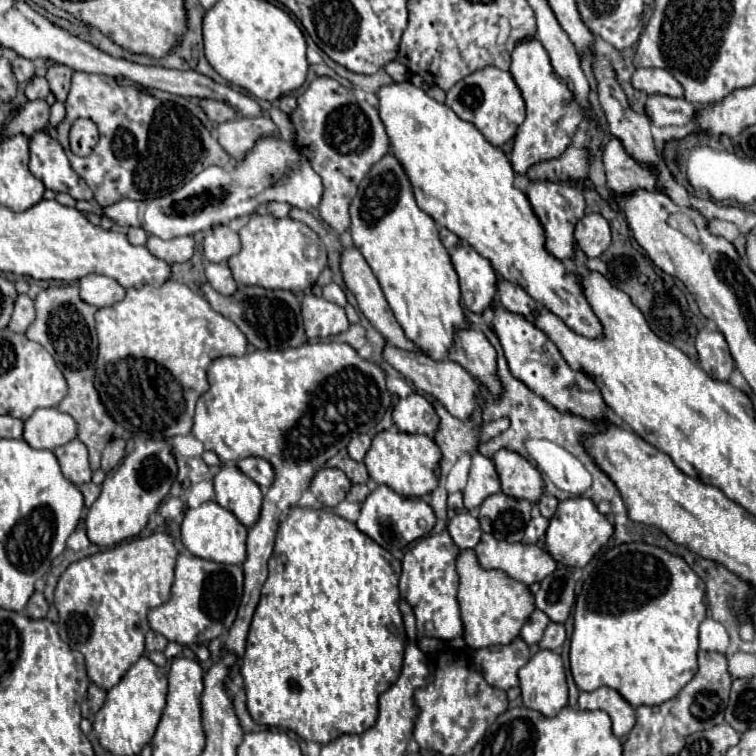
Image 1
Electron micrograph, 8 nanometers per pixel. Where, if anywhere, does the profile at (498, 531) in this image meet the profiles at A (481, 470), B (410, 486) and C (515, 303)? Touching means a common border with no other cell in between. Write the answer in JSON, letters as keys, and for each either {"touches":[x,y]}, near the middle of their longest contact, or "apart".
{"A":{"touches":[486,498]},"B":"apart","C":"apart"}

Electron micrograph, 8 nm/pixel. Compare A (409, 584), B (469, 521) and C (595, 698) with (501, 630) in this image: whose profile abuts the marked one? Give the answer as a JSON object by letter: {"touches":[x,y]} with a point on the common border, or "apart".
{"A":{"touches":[457,591]},"B":{"touches":[466,548]},"C":"apart"}

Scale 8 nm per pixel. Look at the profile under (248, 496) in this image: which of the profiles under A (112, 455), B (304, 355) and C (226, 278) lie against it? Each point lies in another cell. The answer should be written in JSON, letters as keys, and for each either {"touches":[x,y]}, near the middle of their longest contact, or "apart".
{"A":"apart","B":{"touches":[259,511]},"C":"apart"}

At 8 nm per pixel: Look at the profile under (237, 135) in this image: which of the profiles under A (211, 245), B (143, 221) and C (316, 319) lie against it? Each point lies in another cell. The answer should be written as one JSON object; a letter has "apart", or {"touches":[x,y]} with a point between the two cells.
{"A":"apart","B":{"touches":[255,143]},"C":"apart"}

